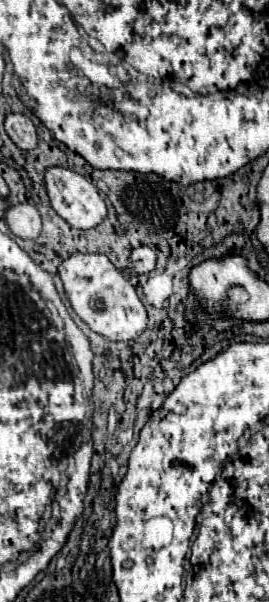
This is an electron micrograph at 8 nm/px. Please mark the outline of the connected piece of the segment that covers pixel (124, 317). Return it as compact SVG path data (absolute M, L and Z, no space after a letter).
M72 254L58 268L66 296L74 312L98 334L112 342L128 342L140 336L148 326L148 314L136 294L136 286L118 272L104 254Z

